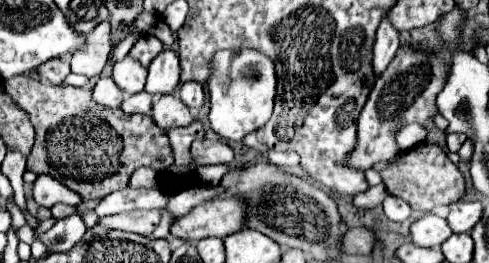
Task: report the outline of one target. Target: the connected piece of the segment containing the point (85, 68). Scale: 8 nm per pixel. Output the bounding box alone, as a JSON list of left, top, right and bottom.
[71,22,111,78]

